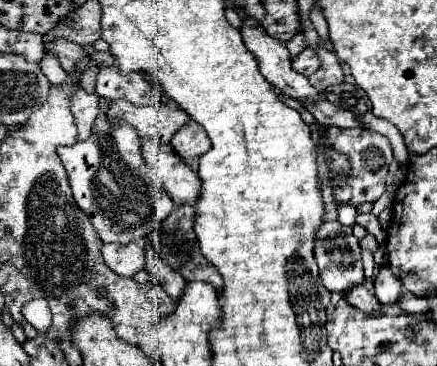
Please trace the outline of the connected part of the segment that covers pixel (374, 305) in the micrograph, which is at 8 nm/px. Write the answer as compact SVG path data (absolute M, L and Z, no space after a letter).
M364 280L360 286L354 286L348 294L346 294L346 300L356 306L358 310L362 310L364 314L372 316L372 314L378 314L382 304L378 302L376 294L374 294L374 286L372 286L372 280Z

